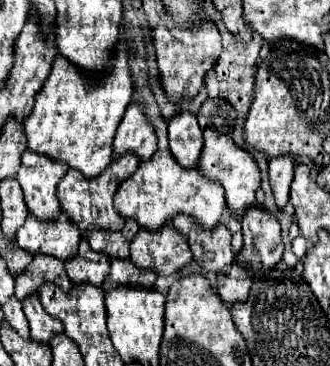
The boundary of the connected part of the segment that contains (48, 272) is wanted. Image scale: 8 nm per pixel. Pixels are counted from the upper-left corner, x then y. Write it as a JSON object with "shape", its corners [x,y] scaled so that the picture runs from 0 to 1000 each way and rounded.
{"shape":[[[109,691],[97,719],[48,751],[48,811],[67,822],[79,806],[91,806],[97,795],[109,795],[121,784],[121,773],[152,768],[170,773],[182,790],[212,790],[218,773],[194,740],[194,730],[182,730],[188,708],[164,702],[164,697],[139,697],[139,691]]]}

